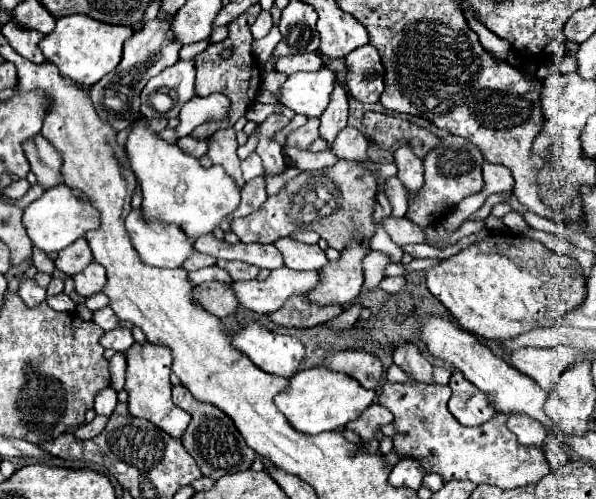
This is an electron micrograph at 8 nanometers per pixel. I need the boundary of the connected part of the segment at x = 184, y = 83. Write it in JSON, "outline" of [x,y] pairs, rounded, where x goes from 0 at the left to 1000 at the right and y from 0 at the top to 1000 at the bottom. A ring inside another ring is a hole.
{"outline":[[[302,120],[292,132],[272,140],[265,152],[258,152],[238,180],[238,212],[235,224],[245,236],[295,236],[302,228],[302,216],[326,192],[326,120]],[[258,184],[282,184],[292,200],[289,220],[265,224],[252,208],[252,192]]]}

